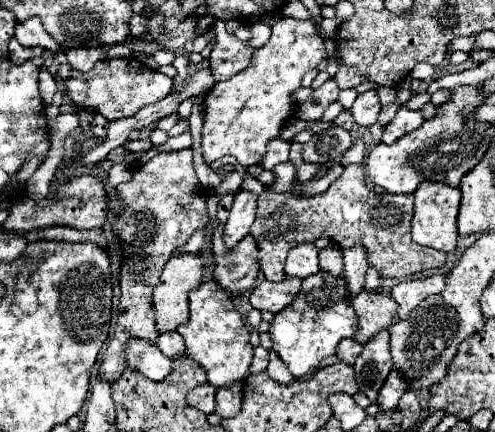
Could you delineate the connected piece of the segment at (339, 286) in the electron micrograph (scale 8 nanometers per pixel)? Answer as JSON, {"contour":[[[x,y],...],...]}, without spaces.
{"contour":[[[321,270],[313,276],[303,278],[297,300],[293,300],[289,308],[283,308],[275,314],[269,328],[273,350],[279,354],[279,358],[295,378],[307,376],[321,364],[323,358],[337,352],[341,340],[351,338],[353,332],[357,332],[357,314],[353,312],[349,300],[351,296],[345,288],[345,280]]]}

